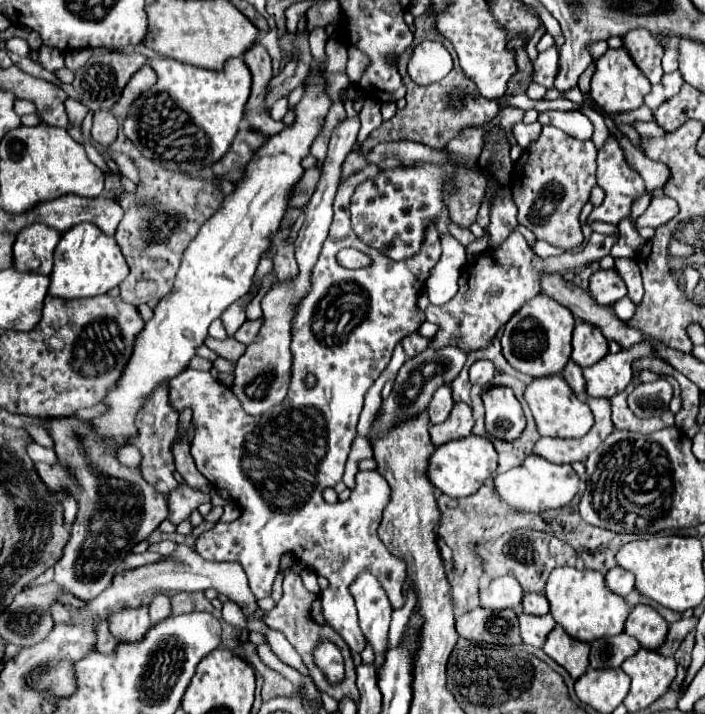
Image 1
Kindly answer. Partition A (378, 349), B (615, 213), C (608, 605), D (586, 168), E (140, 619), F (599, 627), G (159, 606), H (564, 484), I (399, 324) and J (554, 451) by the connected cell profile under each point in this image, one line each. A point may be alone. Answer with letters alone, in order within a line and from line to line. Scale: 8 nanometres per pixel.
A I
B
C F
D
E
G
H
J

